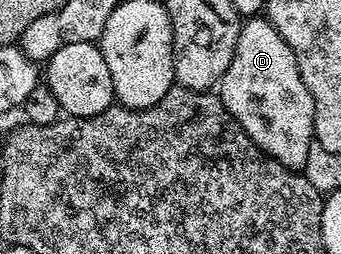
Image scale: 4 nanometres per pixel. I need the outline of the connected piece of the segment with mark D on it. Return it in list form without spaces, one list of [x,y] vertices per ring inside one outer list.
[[[249,16],[242,21],[231,64],[227,64],[227,72],[223,72],[219,83],[219,97],[227,112],[231,112],[264,154],[290,170],[305,167],[307,152],[315,144],[315,104],[307,84],[303,84],[295,52],[291,52],[287,40],[279,36],[268,18]]]

